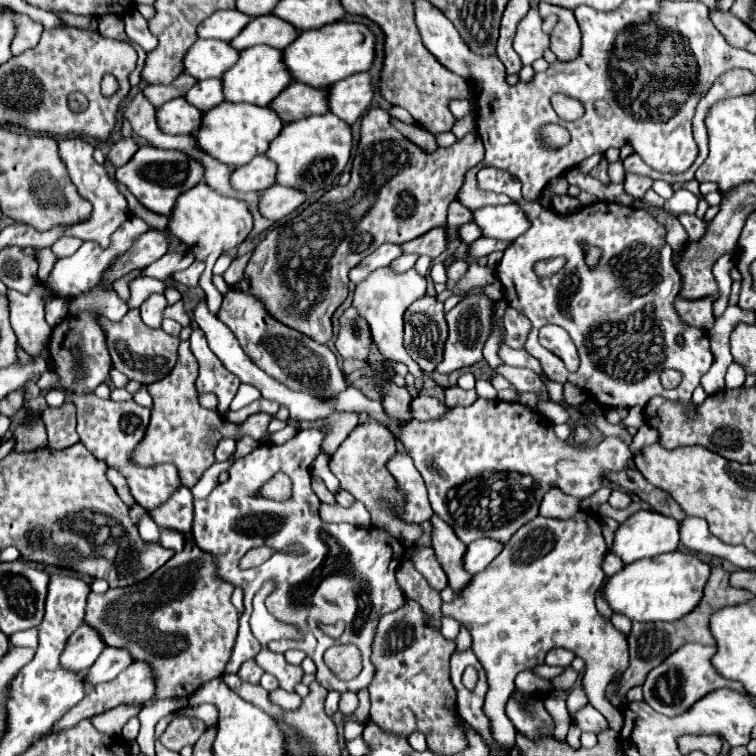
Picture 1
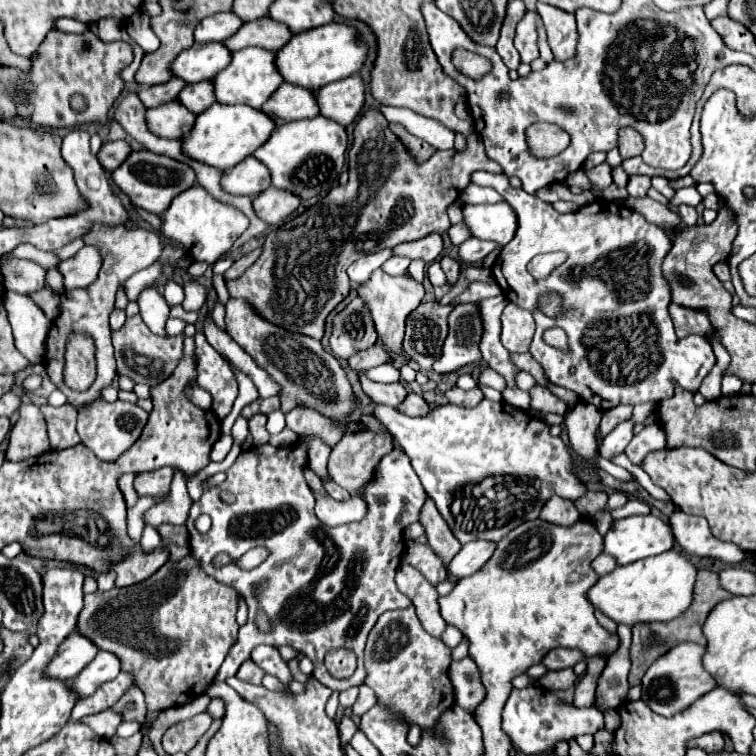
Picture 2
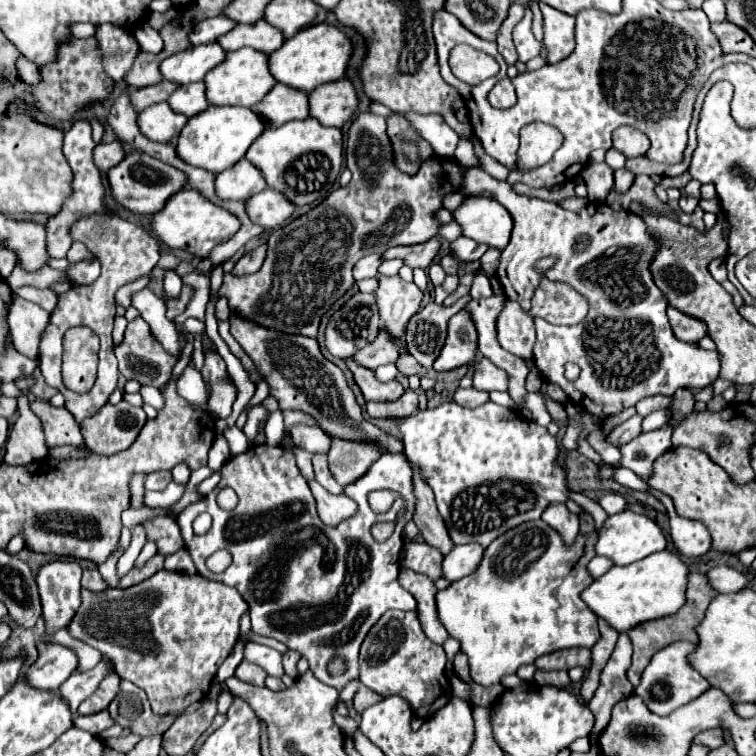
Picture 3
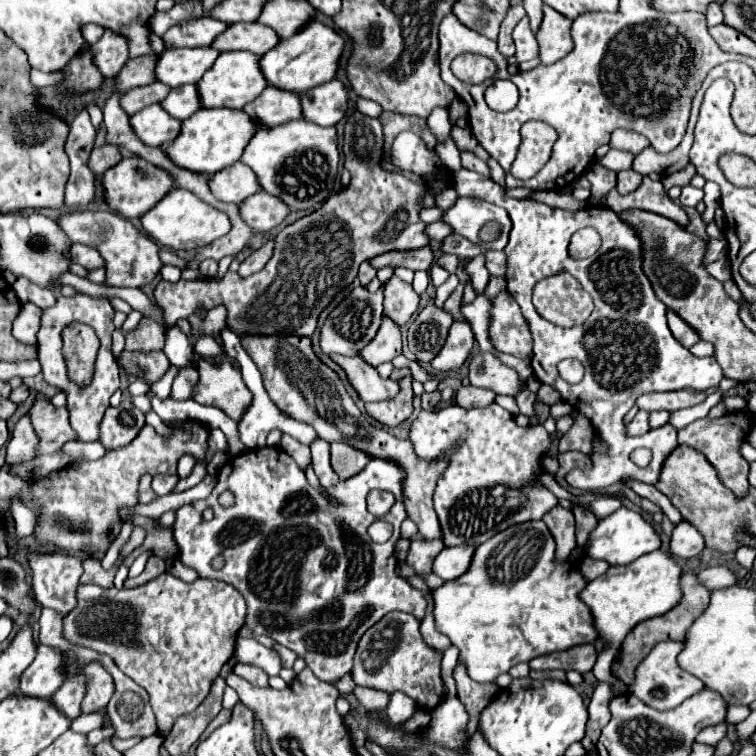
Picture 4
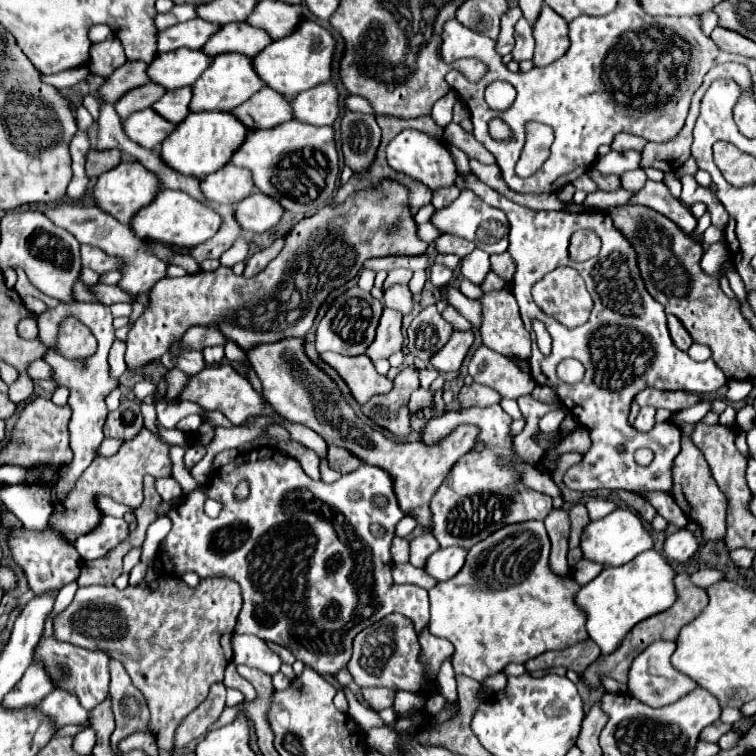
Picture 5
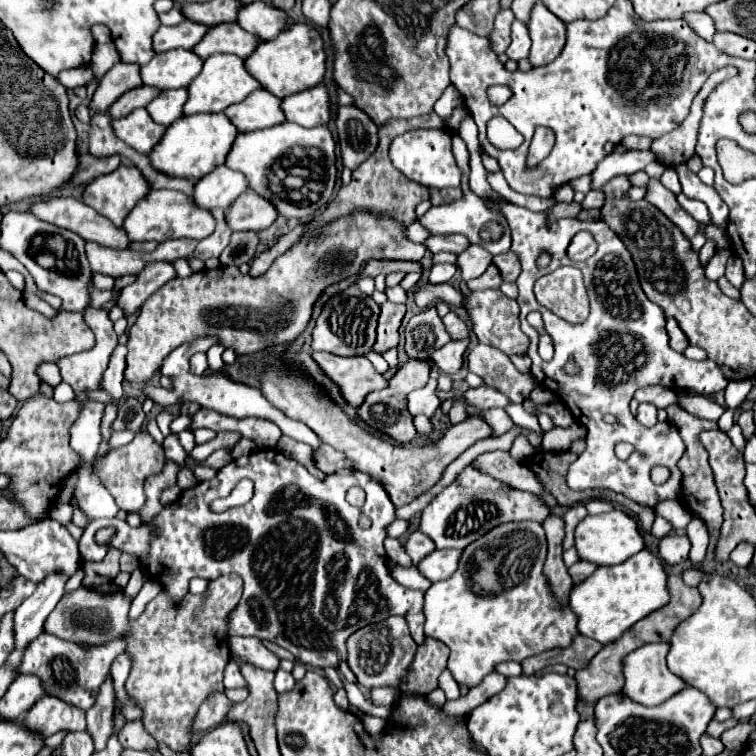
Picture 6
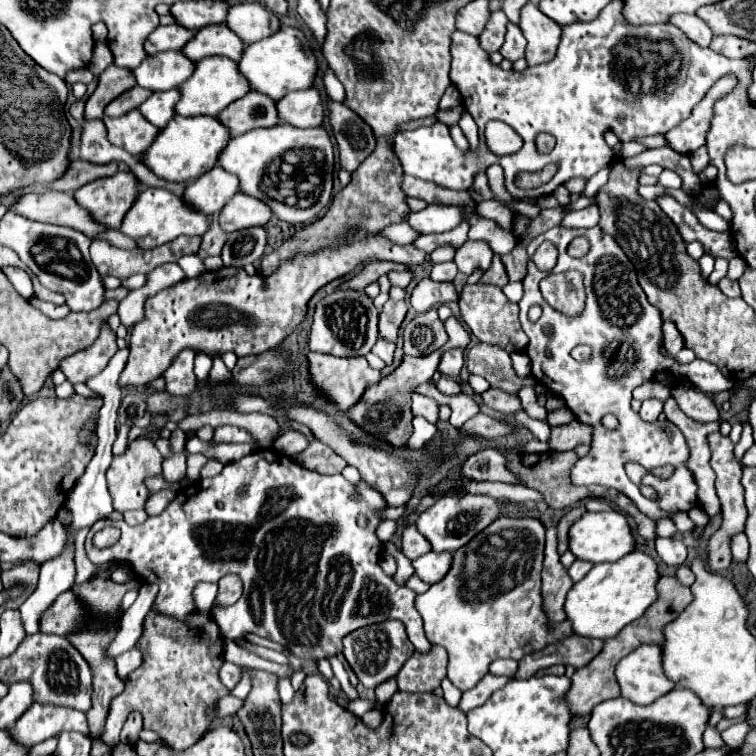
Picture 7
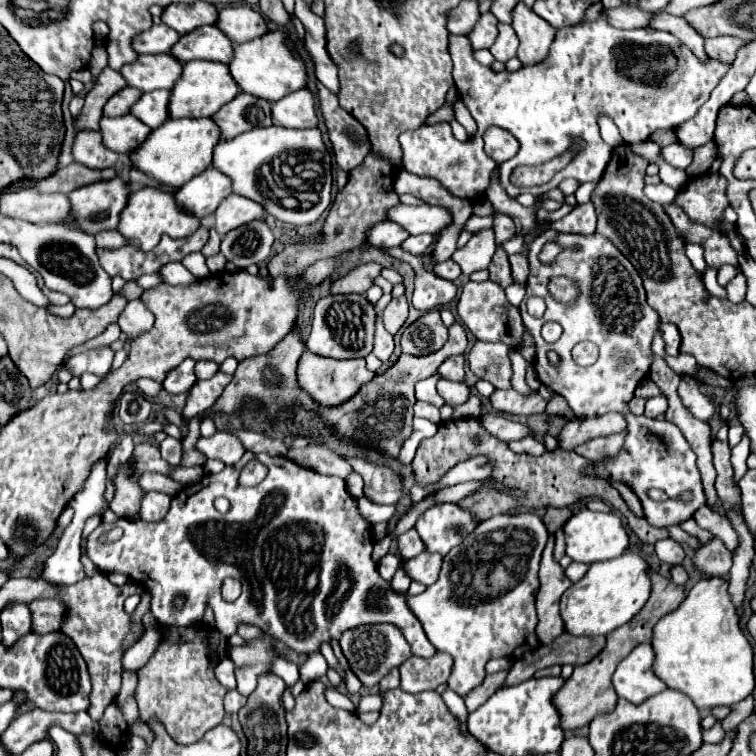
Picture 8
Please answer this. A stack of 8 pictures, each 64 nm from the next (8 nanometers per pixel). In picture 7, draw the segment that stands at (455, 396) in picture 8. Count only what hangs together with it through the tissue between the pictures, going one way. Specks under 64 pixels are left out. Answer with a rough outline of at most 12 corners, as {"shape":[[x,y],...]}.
{"shape":[[446,376],[438,380],[436,388],[446,396],[462,394],[460,384]]}

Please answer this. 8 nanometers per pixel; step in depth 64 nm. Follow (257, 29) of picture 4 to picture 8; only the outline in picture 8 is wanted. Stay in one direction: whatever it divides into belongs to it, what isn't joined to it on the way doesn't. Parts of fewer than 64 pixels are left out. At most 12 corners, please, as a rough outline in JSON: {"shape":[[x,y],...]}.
{"shape":[[216,26],[184,34],[170,54],[180,62],[228,64],[232,42]]}

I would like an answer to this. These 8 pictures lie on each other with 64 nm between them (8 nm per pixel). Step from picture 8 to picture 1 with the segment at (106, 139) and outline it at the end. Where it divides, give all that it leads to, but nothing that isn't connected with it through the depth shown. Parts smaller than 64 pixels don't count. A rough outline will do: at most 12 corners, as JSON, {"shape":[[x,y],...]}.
{"shape":[[184,98],[156,110],[158,128],[194,134],[202,112]]}

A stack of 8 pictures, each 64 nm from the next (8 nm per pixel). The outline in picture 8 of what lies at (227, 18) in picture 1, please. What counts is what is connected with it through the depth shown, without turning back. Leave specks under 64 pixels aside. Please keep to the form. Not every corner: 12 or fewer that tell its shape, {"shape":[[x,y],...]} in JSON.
{"shape":[[160,24],[134,36],[138,54],[170,52],[178,32]]}

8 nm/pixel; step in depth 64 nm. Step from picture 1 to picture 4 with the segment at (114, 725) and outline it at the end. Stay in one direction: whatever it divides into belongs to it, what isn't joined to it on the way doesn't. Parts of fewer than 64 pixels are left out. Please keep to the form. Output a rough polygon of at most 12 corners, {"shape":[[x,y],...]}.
{"shape":[[82,714],[70,724],[72,732],[86,734],[102,726],[102,714]]}

